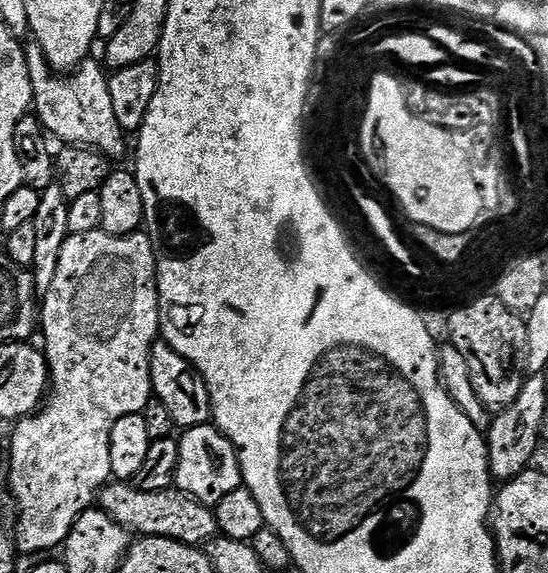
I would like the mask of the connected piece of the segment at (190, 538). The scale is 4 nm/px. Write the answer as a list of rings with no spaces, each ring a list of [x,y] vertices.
[[[112,480],[100,491],[98,506],[136,536],[172,538],[176,542],[200,548],[218,534],[215,509],[203,506],[198,500],[175,488],[162,492],[142,492],[127,481]]]

